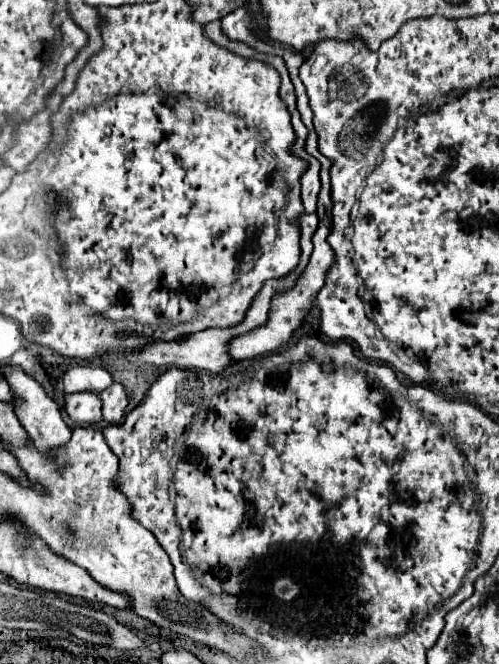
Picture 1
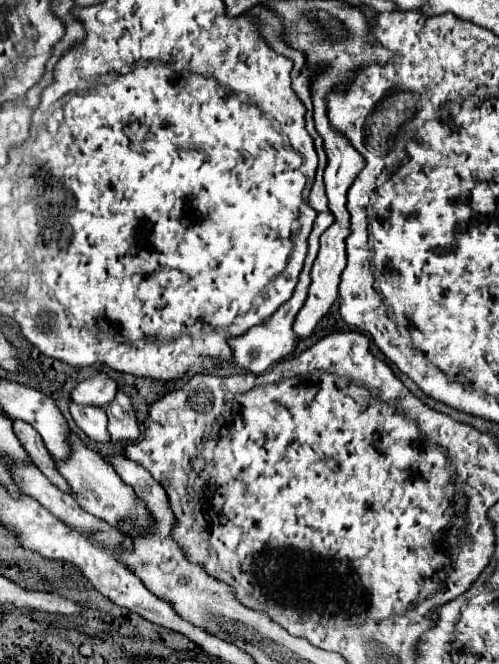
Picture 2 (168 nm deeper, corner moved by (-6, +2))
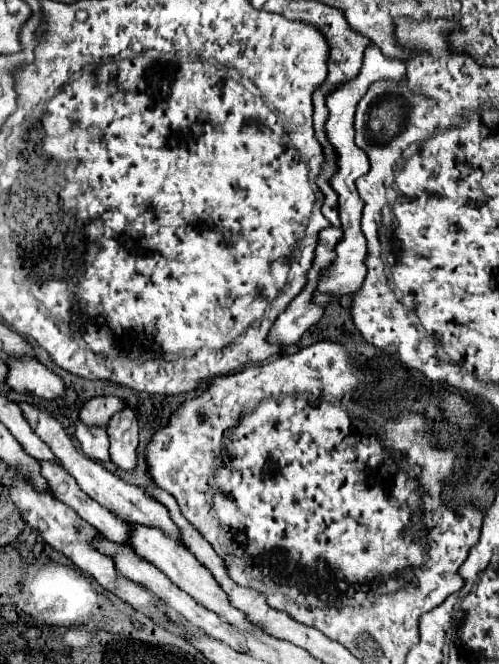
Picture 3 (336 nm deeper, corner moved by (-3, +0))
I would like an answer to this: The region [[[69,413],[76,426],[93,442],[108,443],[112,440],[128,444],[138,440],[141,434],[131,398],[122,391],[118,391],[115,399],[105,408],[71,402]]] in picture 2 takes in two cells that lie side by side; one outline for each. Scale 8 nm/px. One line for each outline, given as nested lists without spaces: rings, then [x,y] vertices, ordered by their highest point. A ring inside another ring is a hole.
[[[118,391],[115,399],[105,407],[107,428],[114,443],[128,444],[138,440],[141,434],[136,421],[136,412],[133,409],[131,398]]]
[[[71,402],[69,413],[76,426],[86,434],[88,439],[98,443],[108,443],[111,440],[107,428],[107,415],[105,408],[94,406],[81,406]]]

